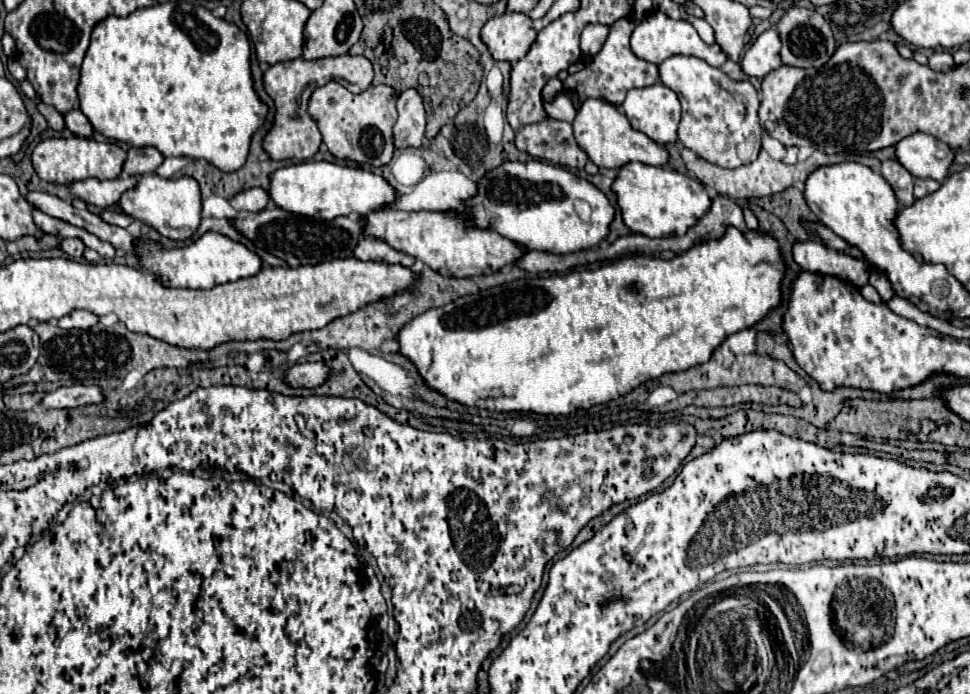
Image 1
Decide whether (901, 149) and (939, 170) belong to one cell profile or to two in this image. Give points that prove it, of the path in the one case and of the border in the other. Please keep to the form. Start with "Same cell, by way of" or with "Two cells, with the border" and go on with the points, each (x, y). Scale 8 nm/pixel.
Same cell, by way of (917, 162)

